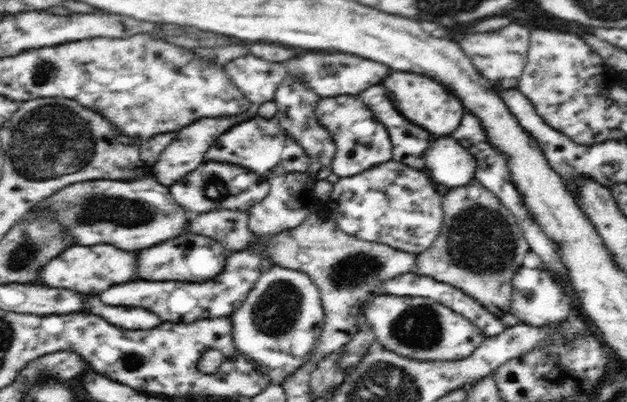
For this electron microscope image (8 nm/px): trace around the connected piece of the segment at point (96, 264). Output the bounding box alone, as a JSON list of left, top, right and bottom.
[36,243,139,295]

